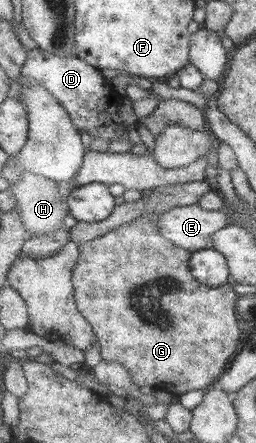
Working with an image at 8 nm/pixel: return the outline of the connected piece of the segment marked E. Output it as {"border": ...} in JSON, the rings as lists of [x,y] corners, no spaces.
{"border":[[[200,205],[176,207],[158,215],[156,228],[172,243],[192,252],[214,248],[212,235],[232,224],[225,209],[205,211]]]}

